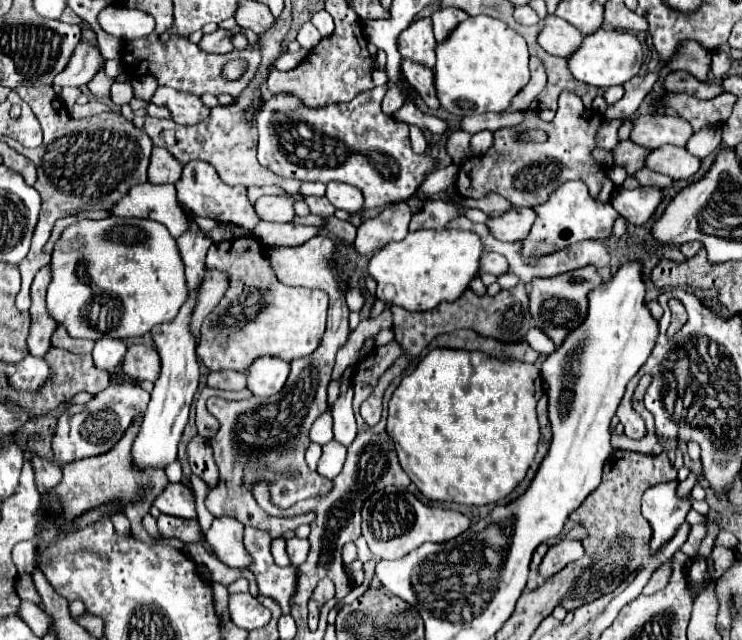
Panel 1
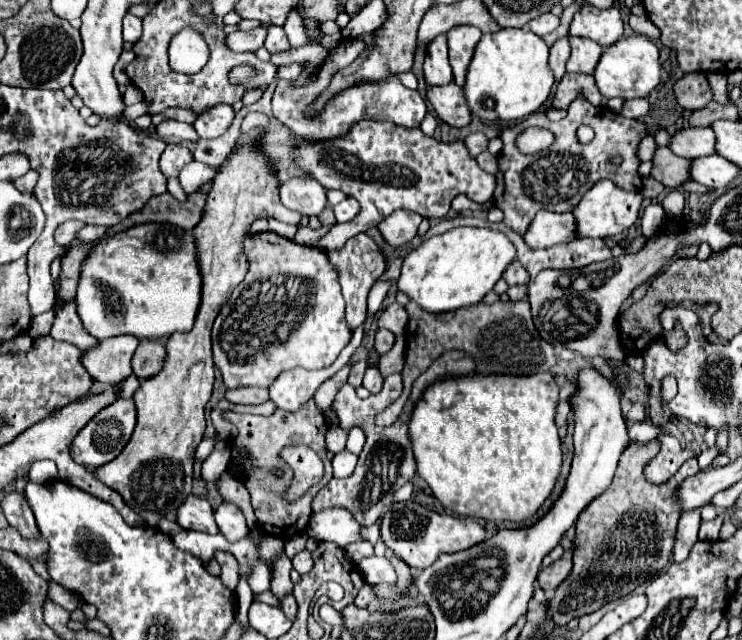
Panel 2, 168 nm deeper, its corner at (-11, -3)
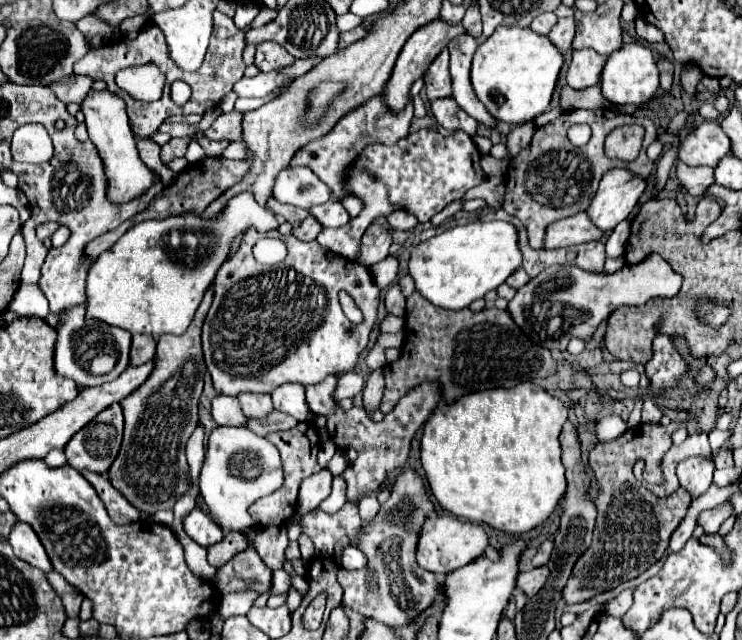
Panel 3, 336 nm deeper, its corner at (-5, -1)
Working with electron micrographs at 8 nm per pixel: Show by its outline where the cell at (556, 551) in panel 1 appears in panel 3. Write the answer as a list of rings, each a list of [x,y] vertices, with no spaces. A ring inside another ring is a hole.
[[[535,567],[531,571],[525,571],[525,573],[519,573],[517,577],[517,587],[523,589],[523,593],[527,597],[533,597],[541,587],[543,583],[547,581],[549,577],[549,569],[547,567]]]

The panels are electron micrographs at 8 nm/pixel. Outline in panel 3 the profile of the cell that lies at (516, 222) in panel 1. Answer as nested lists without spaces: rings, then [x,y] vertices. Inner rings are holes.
[[[577,213],[569,219],[561,219],[547,227],[545,235],[545,249],[557,249],[557,247],[569,247],[579,245],[585,241],[601,239],[605,233],[599,231],[599,227],[593,225],[587,213]]]

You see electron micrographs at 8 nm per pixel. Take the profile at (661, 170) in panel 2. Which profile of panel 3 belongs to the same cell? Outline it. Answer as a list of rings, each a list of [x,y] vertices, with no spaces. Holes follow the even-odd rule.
[[[679,163],[677,177],[693,197],[705,197],[707,189],[715,183],[711,167],[689,167],[685,163]]]

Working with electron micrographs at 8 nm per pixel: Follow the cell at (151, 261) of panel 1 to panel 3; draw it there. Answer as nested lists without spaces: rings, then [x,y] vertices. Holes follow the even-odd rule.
[[[249,191],[233,195],[233,199],[229,199],[225,211],[221,211],[217,219],[205,219],[203,215],[189,213],[189,215],[173,215],[163,221],[143,221],[139,225],[133,225],[133,229],[129,229],[89,269],[87,303],[85,303],[87,317],[127,329],[129,333],[147,333],[153,337],[159,337],[163,333],[173,335],[185,333],[185,329],[193,321],[193,315],[205,291],[213,285],[219,267],[227,259],[233,239],[251,227],[257,229],[259,233],[267,233],[271,229],[277,229],[279,221],[267,207],[261,207]]]

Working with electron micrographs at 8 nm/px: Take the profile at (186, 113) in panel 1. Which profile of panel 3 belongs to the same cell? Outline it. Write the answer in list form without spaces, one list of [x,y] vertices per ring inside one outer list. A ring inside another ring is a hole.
[[[231,111],[223,113],[215,119],[215,123],[203,133],[209,139],[227,139],[227,141],[241,141],[241,123],[243,123],[243,113]]]

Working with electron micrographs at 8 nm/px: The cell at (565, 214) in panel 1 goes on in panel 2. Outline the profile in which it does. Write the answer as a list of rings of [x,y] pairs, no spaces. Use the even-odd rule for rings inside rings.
[[[609,179],[597,181],[583,195],[583,201],[579,201],[579,205],[573,209],[573,217],[575,217],[575,225],[577,225],[577,231],[575,231],[577,239],[583,239],[583,237],[609,239],[609,237],[621,235],[623,231],[627,231],[637,221],[641,201],[643,201],[643,197],[639,191],[617,189]]]

